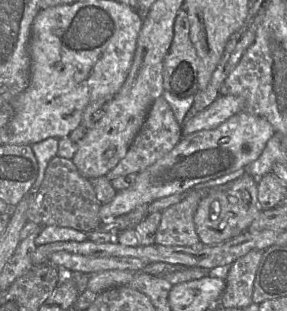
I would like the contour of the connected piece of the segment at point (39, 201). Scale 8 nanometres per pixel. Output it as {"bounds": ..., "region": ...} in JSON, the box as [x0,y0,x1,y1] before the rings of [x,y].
{"bounds":[27,155,102,233],"region":[[[56,155],[49,161],[40,189],[29,204],[27,219],[43,227],[54,225],[89,233],[102,224],[100,206],[93,182],[79,173],[72,159]]]}

